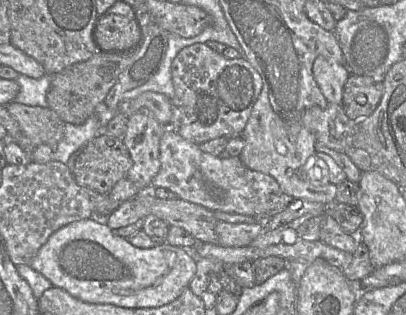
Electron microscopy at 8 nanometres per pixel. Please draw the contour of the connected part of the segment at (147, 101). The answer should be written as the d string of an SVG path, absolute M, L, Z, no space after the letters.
M147 91L134 100L119 103L119 112L128 117L139 111L150 111L160 124L169 127L172 116L171 100L164 94Z

